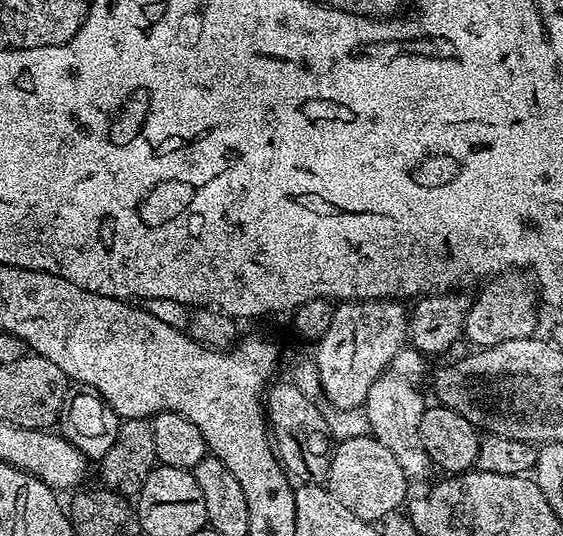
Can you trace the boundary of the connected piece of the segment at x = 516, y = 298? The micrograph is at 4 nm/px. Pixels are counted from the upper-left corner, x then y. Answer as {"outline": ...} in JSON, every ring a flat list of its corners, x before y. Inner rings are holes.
{"outline":[[501,275,495,279,489,280,483,286,484,289,469,304,466,323,464,324,465,342,469,341,472,347,489,349,498,343,506,343,510,339,526,339,533,336,536,330,536,305,538,306,538,297,534,292,533,286,527,280,523,281,520,275]]}

